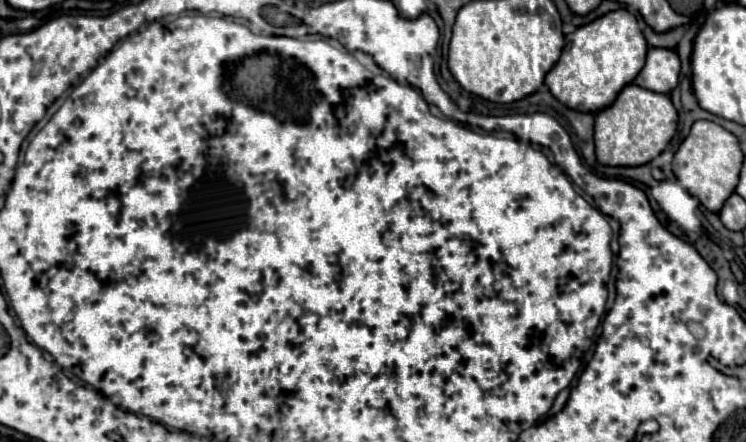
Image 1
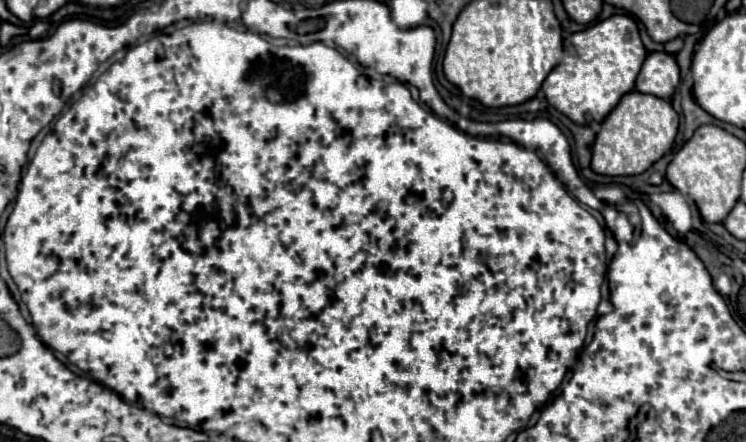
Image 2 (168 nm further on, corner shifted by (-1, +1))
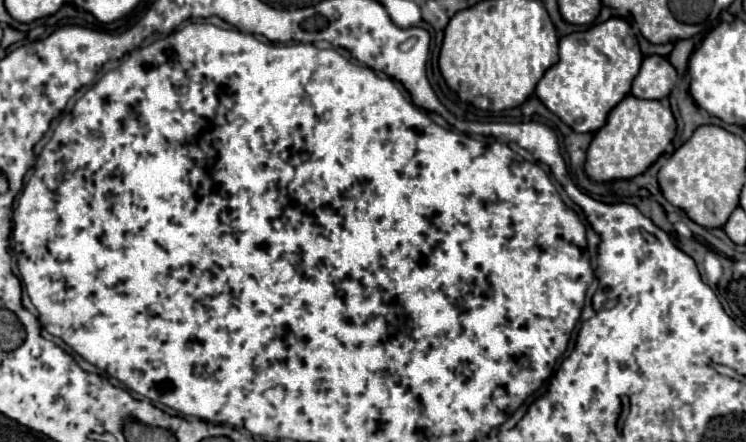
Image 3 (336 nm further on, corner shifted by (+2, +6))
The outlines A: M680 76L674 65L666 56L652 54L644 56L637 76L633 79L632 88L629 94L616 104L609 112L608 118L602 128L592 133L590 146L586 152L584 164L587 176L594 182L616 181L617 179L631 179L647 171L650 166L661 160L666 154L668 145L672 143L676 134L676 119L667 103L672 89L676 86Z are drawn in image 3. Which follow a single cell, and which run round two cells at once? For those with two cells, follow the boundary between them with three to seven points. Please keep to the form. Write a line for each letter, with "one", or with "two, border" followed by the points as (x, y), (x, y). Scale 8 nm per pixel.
A: two, border (630, 93), (637, 97), (665, 100)

